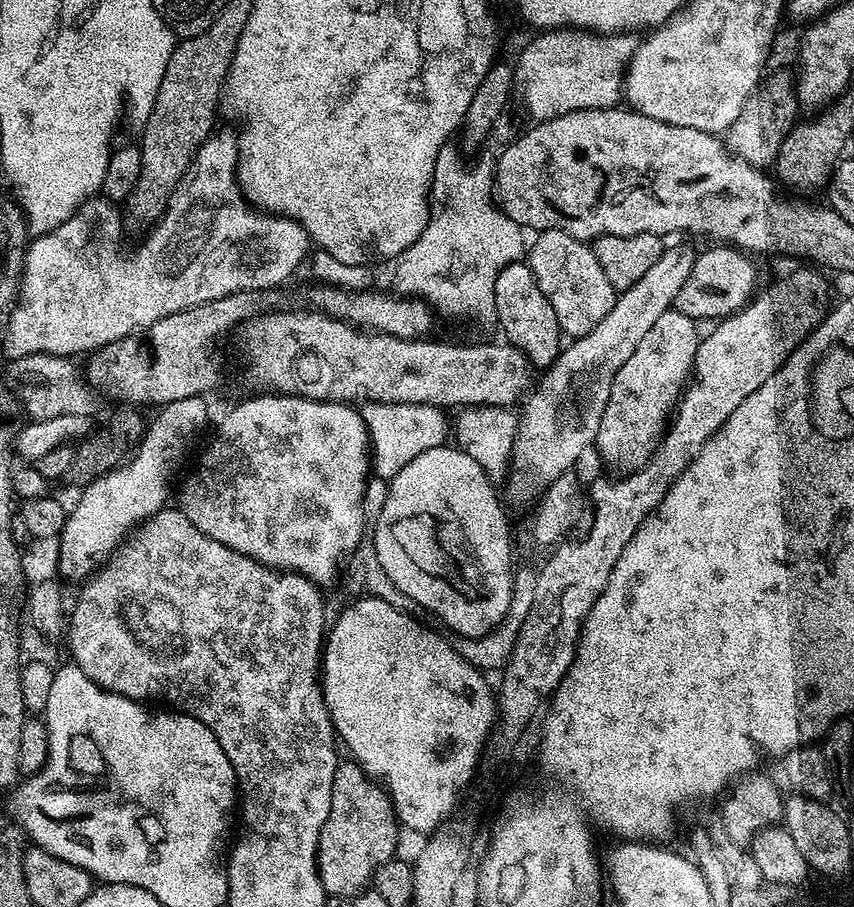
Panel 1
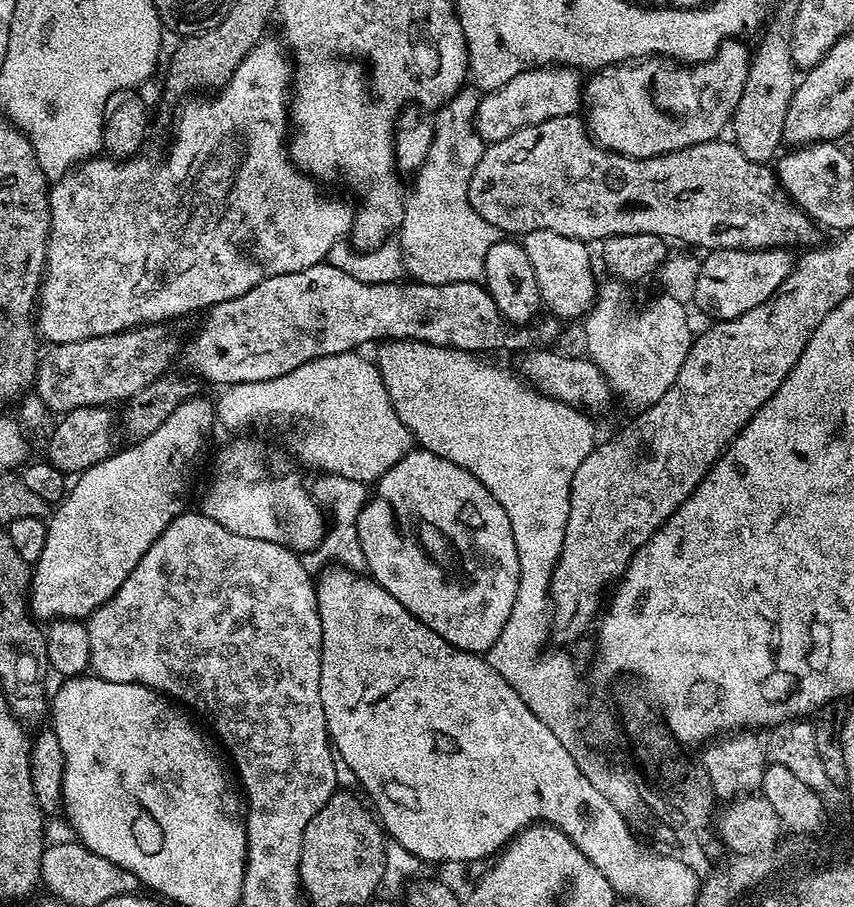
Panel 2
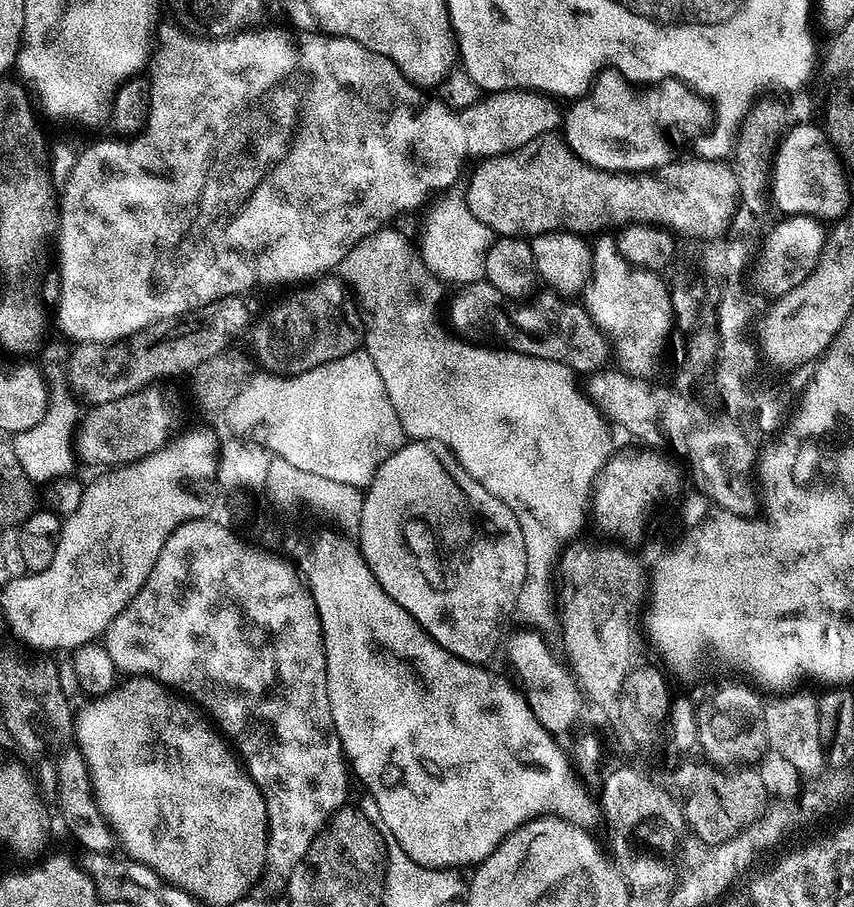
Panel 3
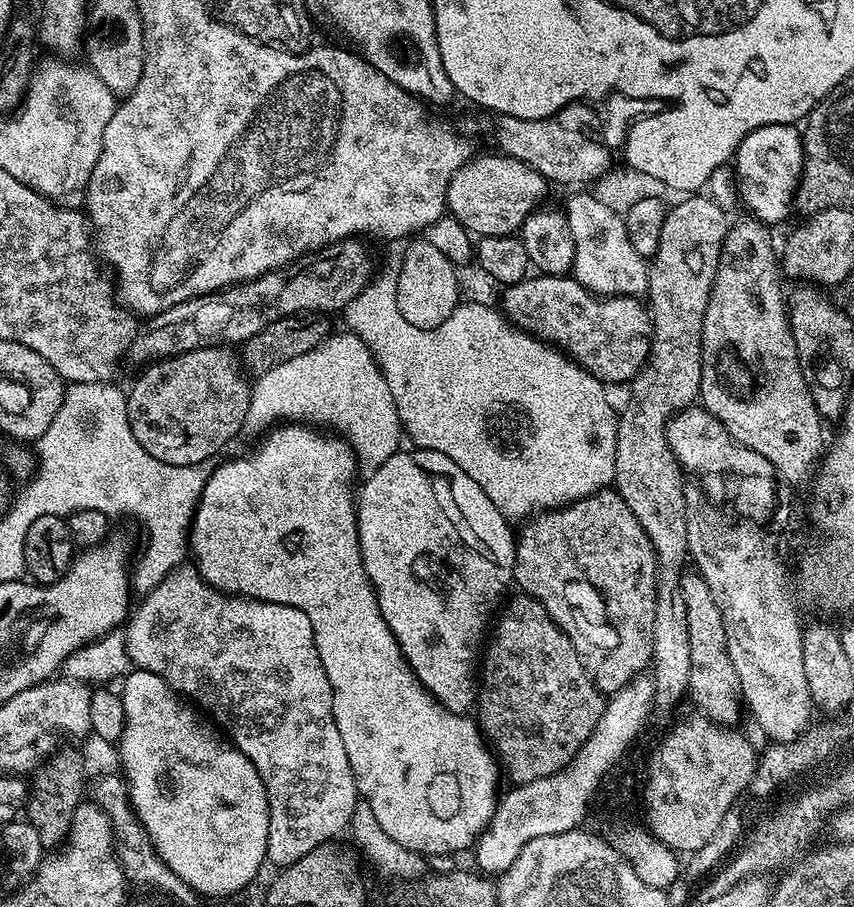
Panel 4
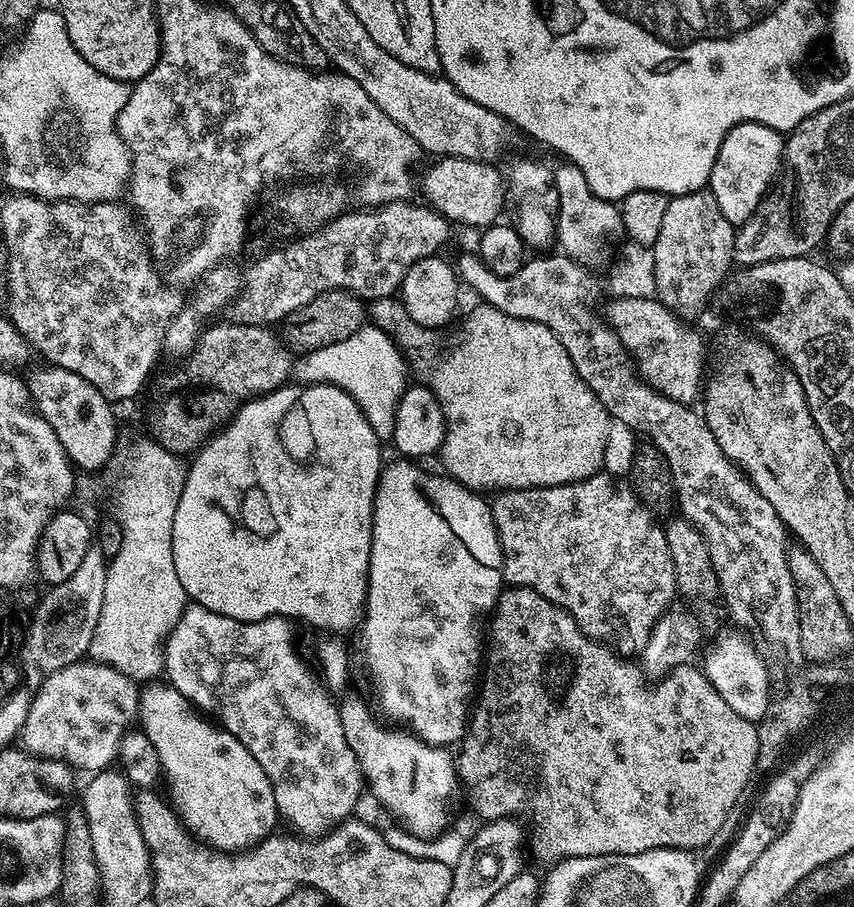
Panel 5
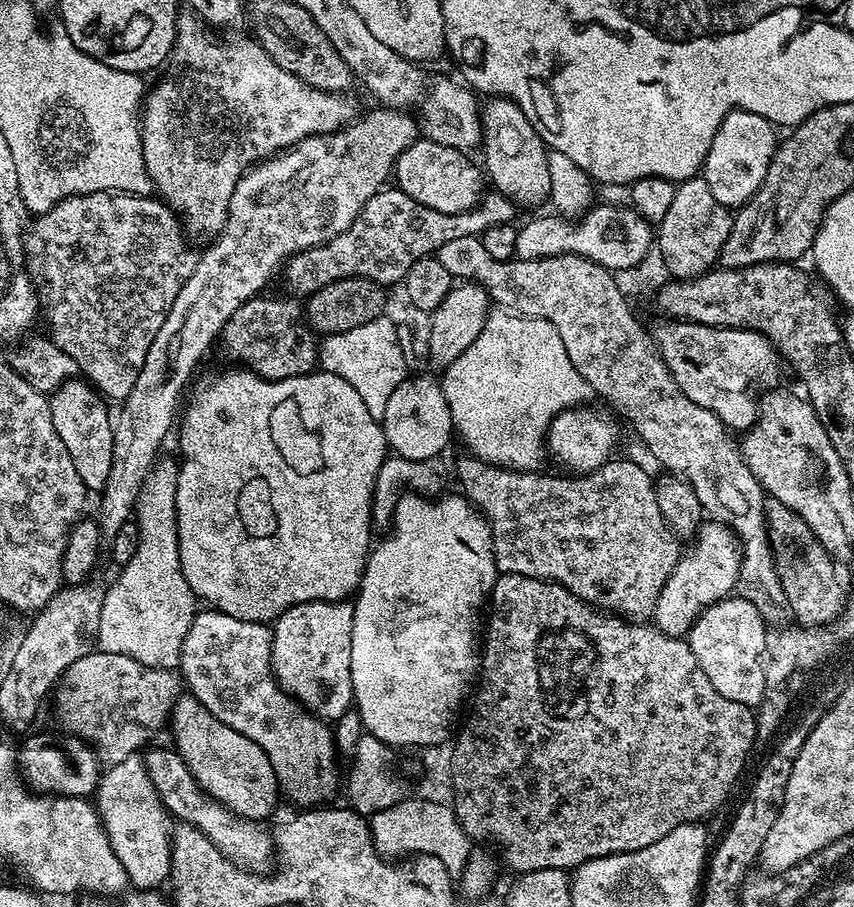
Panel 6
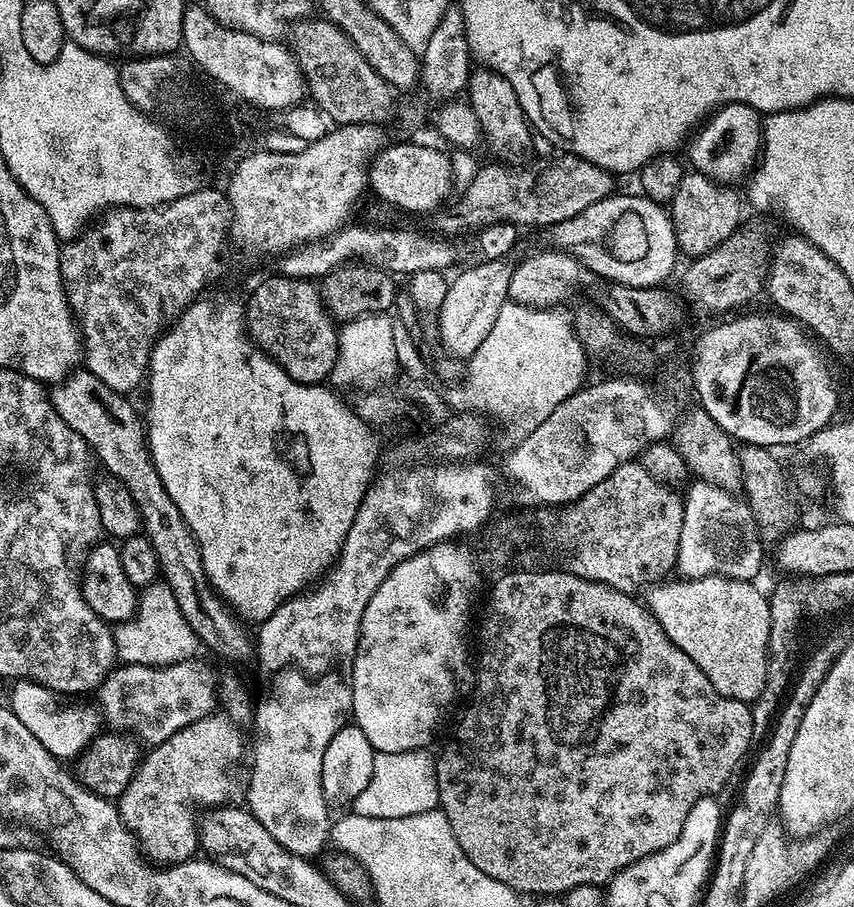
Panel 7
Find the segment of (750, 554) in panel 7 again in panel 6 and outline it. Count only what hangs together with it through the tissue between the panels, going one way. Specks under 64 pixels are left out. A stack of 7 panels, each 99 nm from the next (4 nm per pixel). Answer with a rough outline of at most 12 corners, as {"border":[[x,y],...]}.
{"border":[[701,523],[658,594],[655,627],[687,637],[740,582],[742,545]]}

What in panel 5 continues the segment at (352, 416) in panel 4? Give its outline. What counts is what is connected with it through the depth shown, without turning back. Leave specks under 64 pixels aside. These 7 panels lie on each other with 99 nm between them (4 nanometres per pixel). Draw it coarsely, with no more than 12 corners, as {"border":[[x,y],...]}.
{"border":[[368,322],[303,353],[301,385],[350,394],[376,437],[393,439],[406,389],[396,341]]}

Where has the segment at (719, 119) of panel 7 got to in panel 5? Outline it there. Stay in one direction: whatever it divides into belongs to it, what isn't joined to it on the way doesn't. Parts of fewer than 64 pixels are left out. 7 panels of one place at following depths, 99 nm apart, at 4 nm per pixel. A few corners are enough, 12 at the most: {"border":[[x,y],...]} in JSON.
{"border":[[736,124],[707,187],[734,226],[779,177],[785,137]]}

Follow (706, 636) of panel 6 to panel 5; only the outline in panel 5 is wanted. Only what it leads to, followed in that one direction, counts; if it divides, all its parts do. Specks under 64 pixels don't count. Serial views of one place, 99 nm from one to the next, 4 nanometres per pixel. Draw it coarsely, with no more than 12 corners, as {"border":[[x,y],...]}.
{"border":[[743,635],[724,636],[702,671],[726,706],[759,722],[770,670]]}

